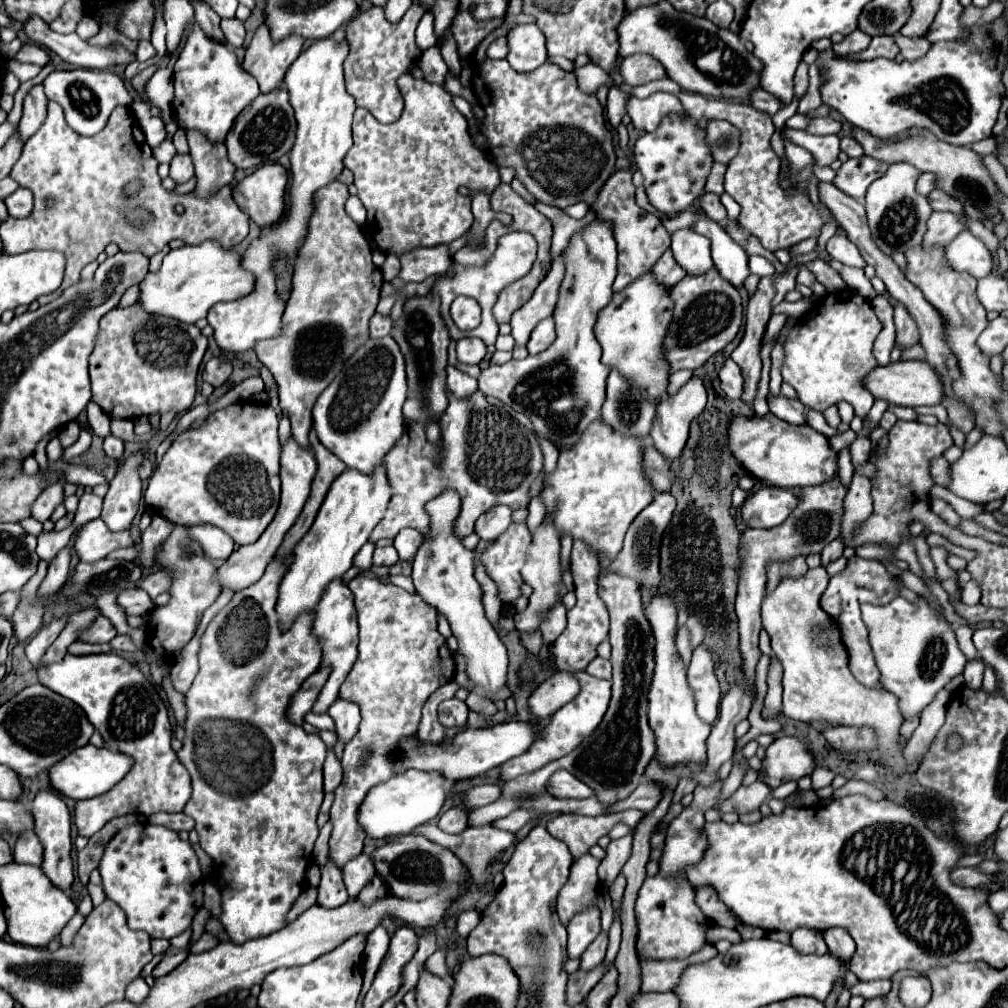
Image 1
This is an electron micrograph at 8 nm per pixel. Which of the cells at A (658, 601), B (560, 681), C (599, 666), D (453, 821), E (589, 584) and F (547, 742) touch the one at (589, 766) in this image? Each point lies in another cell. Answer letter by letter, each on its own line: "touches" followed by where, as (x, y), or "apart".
A: touches (651, 679)
B: apart
C: touches (611, 669)
D: touches (467, 818)
E: touches (603, 602)
F: touches (575, 747)

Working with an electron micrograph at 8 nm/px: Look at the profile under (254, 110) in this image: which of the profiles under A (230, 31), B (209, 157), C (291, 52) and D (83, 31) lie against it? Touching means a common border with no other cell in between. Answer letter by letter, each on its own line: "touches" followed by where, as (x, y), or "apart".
A: apart
B: touches (228, 156)
C: touches (271, 91)
D: apart

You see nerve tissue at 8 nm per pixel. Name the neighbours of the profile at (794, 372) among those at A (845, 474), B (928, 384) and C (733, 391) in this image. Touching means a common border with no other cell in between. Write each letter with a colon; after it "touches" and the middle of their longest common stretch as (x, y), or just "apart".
A: apart
B: touches (867, 387)
C: apart

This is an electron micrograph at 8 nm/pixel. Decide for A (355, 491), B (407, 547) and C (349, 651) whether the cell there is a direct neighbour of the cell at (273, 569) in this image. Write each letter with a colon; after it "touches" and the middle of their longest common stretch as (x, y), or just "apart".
A: touches (277, 599)
B: apart
C: touches (318, 639)

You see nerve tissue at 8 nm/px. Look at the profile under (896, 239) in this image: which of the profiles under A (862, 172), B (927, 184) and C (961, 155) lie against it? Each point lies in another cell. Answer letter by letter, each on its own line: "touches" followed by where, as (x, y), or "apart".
A: touches (873, 181)
B: touches (915, 187)
C: touches (907, 163)

